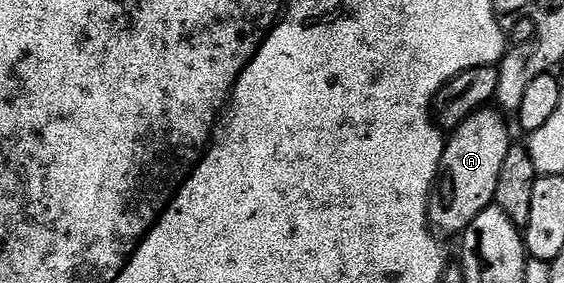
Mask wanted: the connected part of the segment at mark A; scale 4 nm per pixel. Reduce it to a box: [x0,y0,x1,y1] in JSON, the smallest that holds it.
[430,106,512,233]

